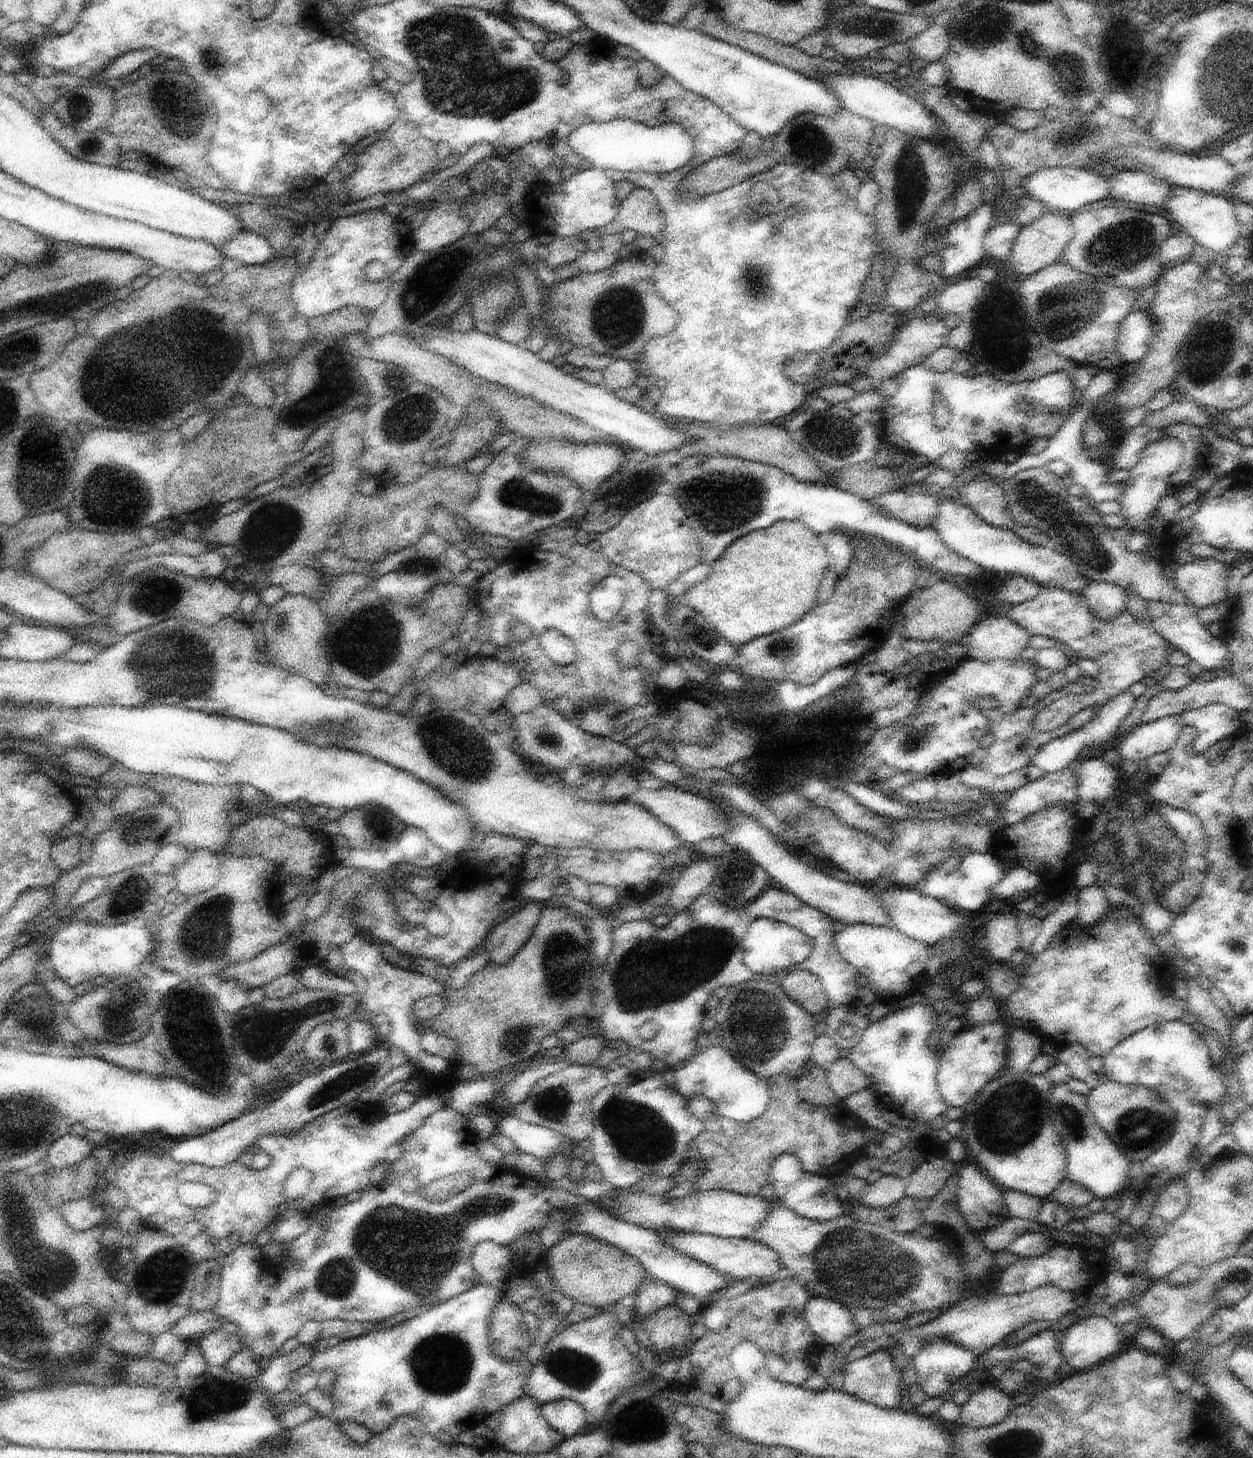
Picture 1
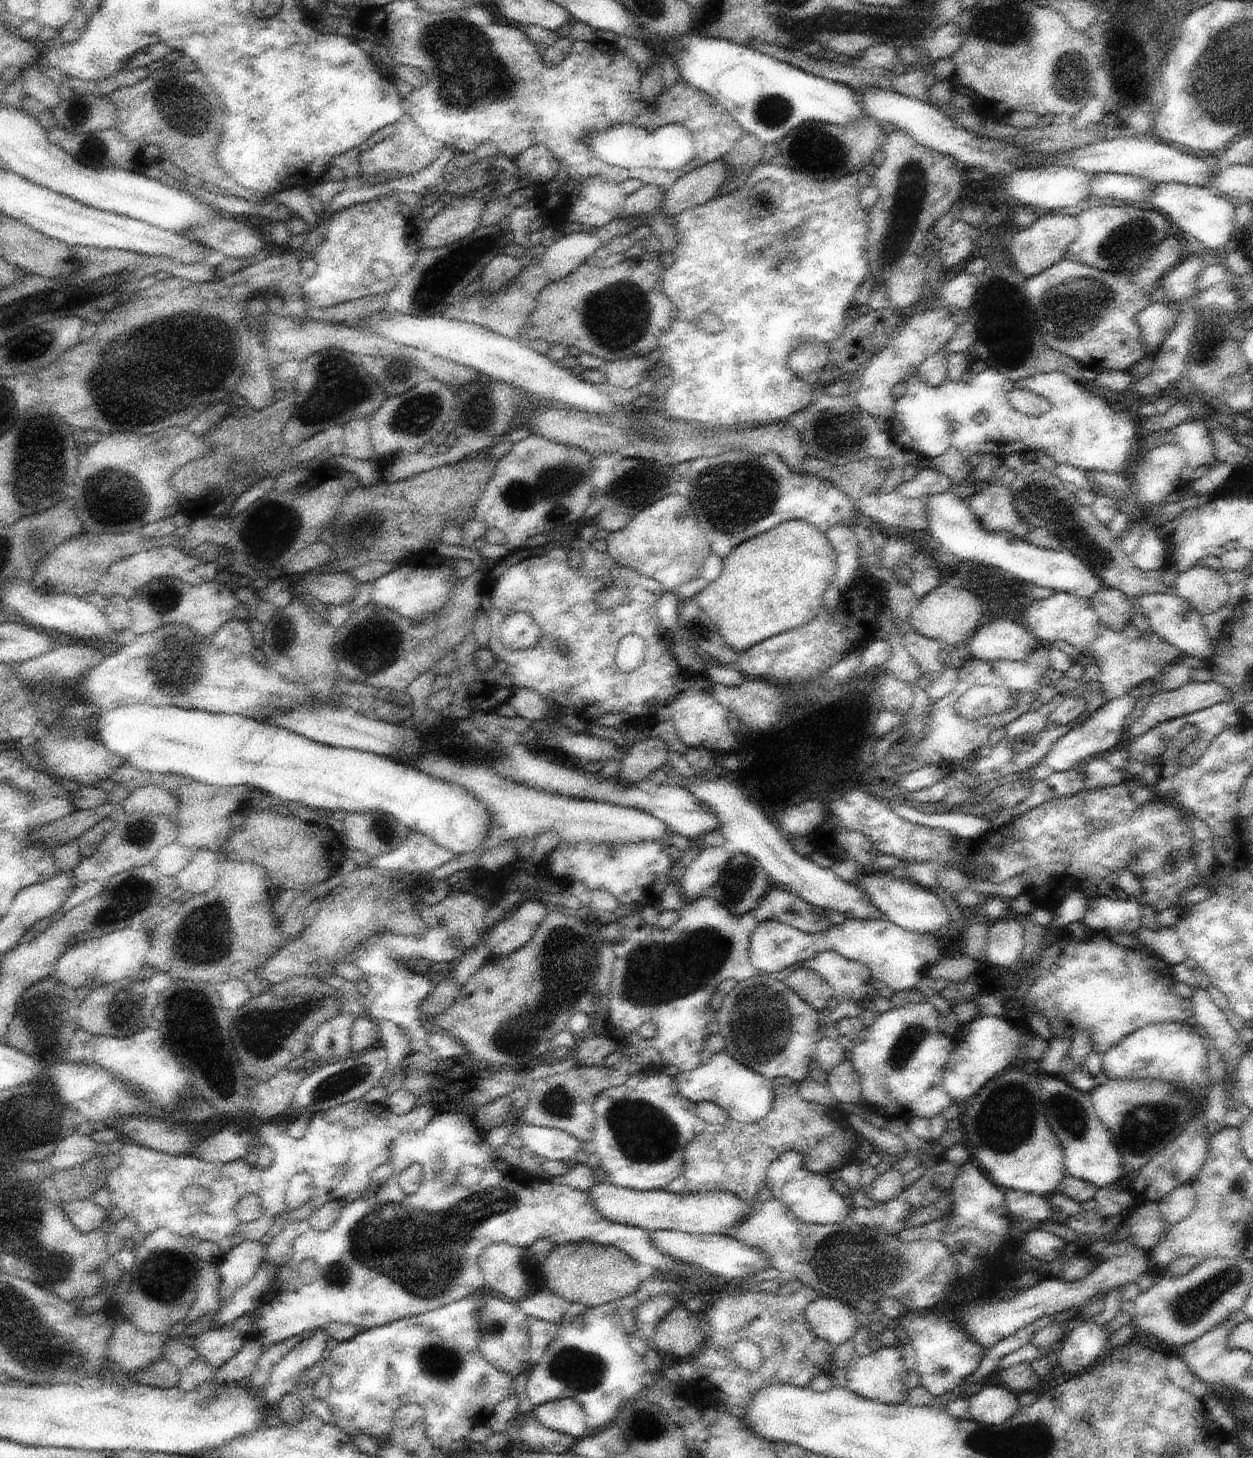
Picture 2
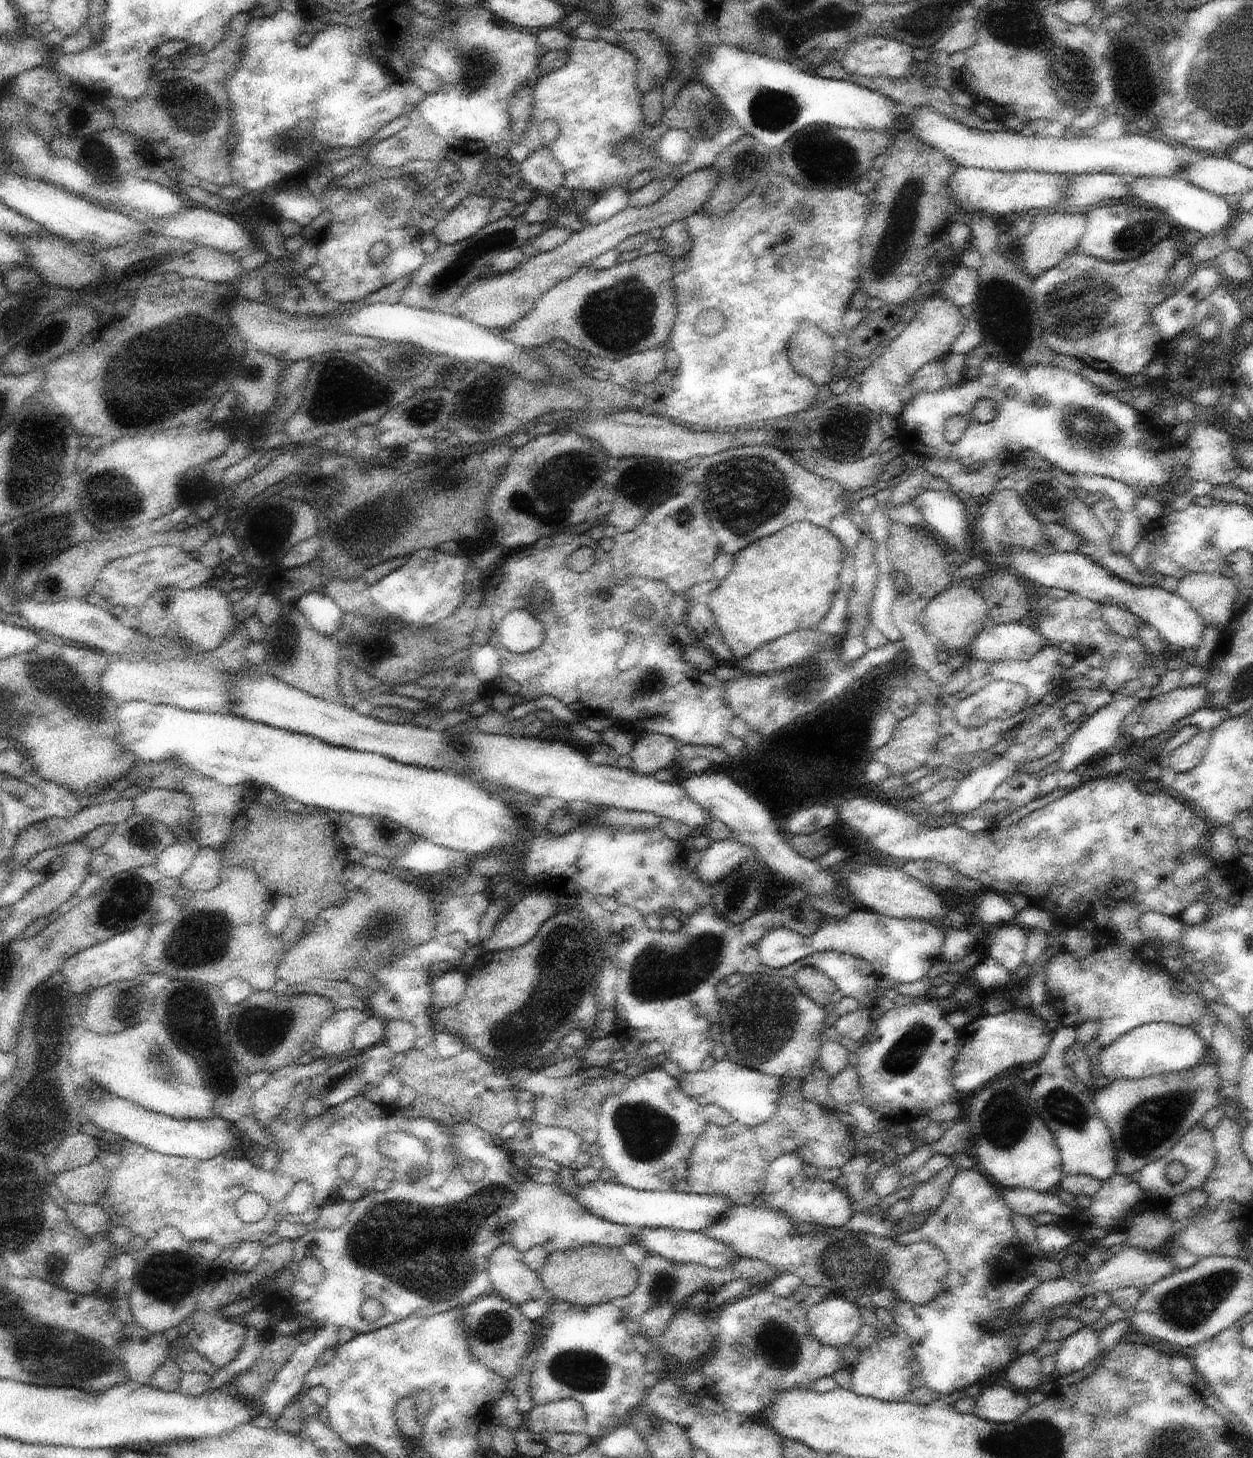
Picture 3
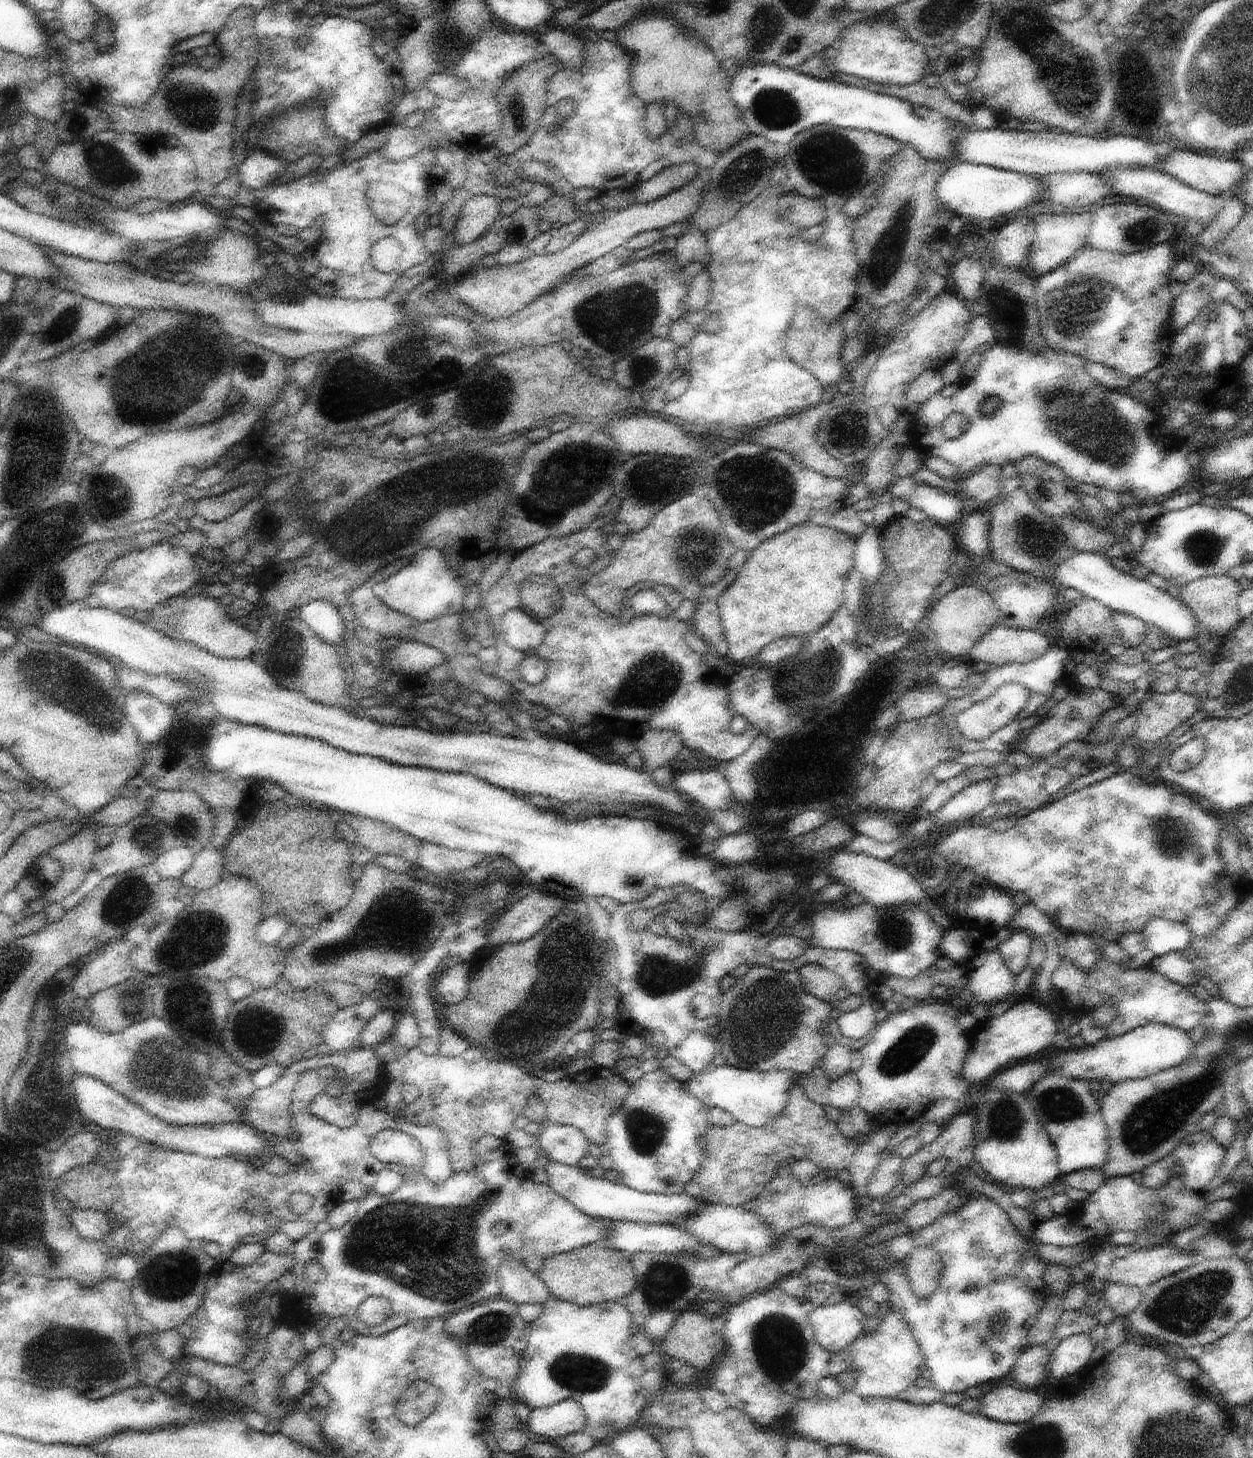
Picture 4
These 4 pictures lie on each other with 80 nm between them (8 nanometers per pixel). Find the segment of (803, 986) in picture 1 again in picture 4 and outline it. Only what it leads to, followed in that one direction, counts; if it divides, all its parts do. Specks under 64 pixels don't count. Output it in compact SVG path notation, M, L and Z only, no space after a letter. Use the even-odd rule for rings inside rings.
M808 963L798 970L798 974L808 994L816 996L822 1002L835 1004L836 992L843 988L842 980L836 972L826 970L820 964Z

